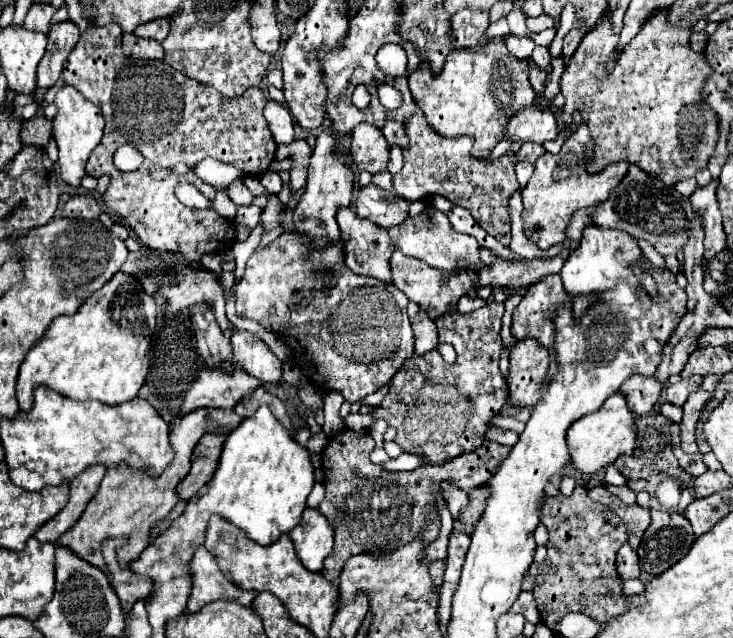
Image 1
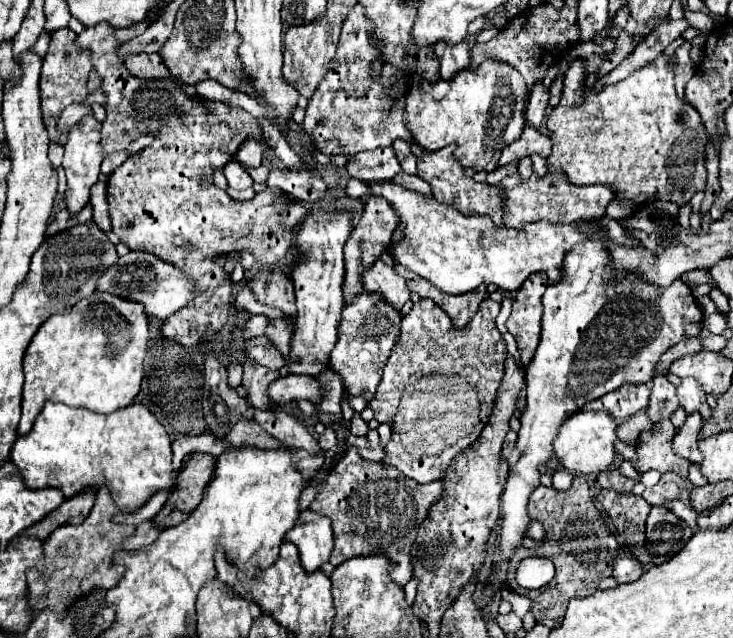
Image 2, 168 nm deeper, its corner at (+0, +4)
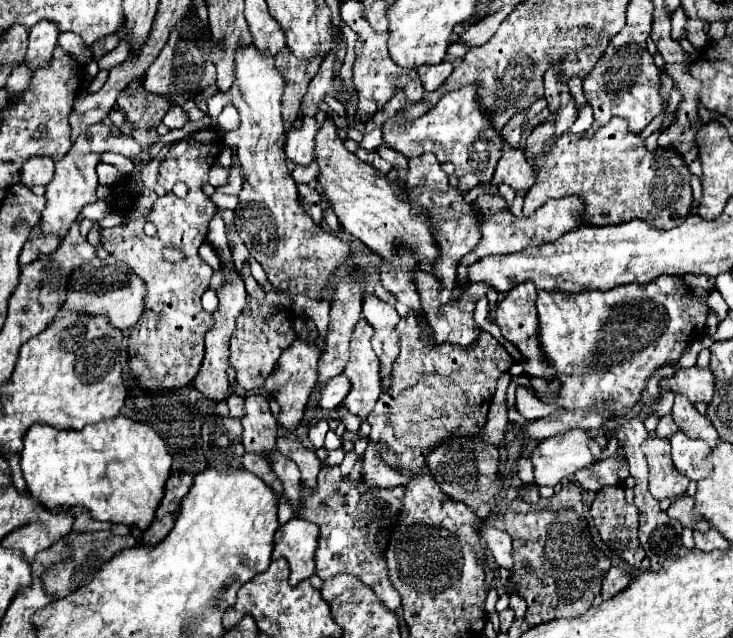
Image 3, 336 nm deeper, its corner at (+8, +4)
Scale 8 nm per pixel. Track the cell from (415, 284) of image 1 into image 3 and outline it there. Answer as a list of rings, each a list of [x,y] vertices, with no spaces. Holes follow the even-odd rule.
[[[416,269],[414,273],[414,285],[418,289],[418,295],[420,295],[420,301],[422,301],[422,309],[426,313],[426,321],[428,325],[432,327],[434,331],[434,339],[436,343],[452,343],[452,345],[458,345],[458,347],[470,347],[476,337],[478,337],[478,325],[474,323],[474,305],[480,297],[486,295],[486,289],[488,285],[486,283],[468,283],[468,285],[462,285],[460,287],[460,297],[458,299],[452,299],[448,301],[446,305],[442,305],[438,301],[438,277],[434,277],[432,273],[426,273],[422,269]]]

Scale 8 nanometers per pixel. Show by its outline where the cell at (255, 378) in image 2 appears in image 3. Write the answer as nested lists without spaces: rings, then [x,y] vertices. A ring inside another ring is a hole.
[[[250,393],[244,397],[244,415],[242,415],[242,443],[246,451],[268,455],[276,445],[278,425],[268,407],[268,397],[262,393]]]

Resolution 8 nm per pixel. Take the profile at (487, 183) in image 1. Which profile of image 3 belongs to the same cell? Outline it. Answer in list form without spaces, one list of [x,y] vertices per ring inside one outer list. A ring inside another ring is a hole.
[[[424,153],[422,157],[412,157],[410,159],[410,171],[408,171],[408,179],[406,179],[408,189],[414,193],[414,205],[422,207],[430,207],[430,221],[434,221],[434,231],[440,233],[438,243],[440,243],[440,257],[434,265],[422,265],[424,271],[430,271],[432,275],[436,275],[442,281],[442,291],[440,291],[440,301],[448,303],[452,297],[452,289],[456,283],[456,265],[458,261],[470,253],[474,249],[474,245],[480,241],[482,233],[480,227],[482,223],[474,221],[474,213],[478,213],[476,203],[466,203],[462,193],[456,187],[450,187],[448,183],[448,175],[442,171],[440,161],[436,159],[434,153]]]

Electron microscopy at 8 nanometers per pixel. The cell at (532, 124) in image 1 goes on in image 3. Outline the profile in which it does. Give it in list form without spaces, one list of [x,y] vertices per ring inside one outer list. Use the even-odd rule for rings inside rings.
[[[508,143],[502,147],[502,157],[498,159],[492,183],[508,183],[516,191],[528,191],[536,181],[536,169],[532,167],[532,159],[526,155],[522,147],[510,147]]]

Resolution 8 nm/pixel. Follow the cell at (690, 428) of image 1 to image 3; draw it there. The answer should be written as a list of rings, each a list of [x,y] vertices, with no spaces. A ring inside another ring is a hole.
[[[678,431],[670,437],[670,443],[672,443],[672,461],[678,473],[694,481],[700,481],[706,475],[710,475],[710,465],[706,461],[710,445],[706,445],[706,441],[686,437],[686,433]]]

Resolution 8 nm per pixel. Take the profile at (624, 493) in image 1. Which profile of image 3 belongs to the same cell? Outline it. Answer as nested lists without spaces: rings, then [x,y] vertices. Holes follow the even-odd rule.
[[[614,455],[604,461],[596,461],[594,465],[574,473],[580,487],[594,493],[606,485],[622,485],[628,475],[630,473],[628,473],[626,459],[616,459]]]

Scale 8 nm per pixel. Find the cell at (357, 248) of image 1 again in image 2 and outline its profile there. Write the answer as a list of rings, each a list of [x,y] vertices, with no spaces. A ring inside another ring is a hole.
[[[380,259],[370,269],[366,269],[362,279],[368,293],[376,293],[382,301],[386,301],[398,311],[402,311],[402,305],[410,299],[406,281],[392,267],[384,265]]]

